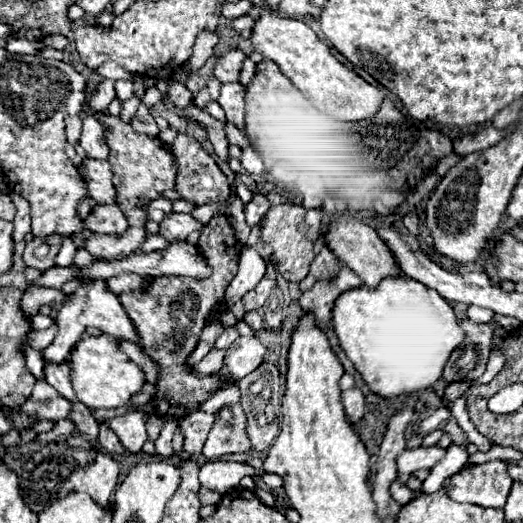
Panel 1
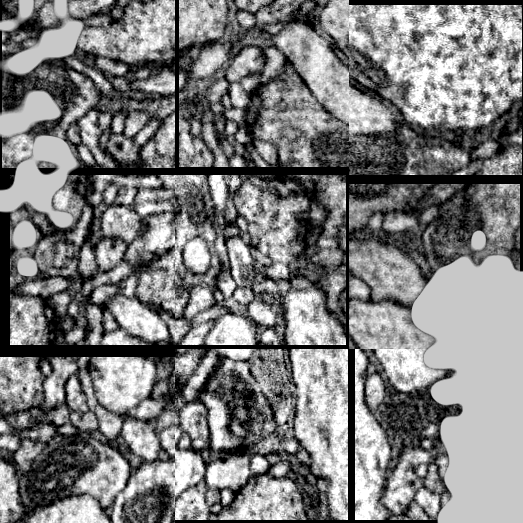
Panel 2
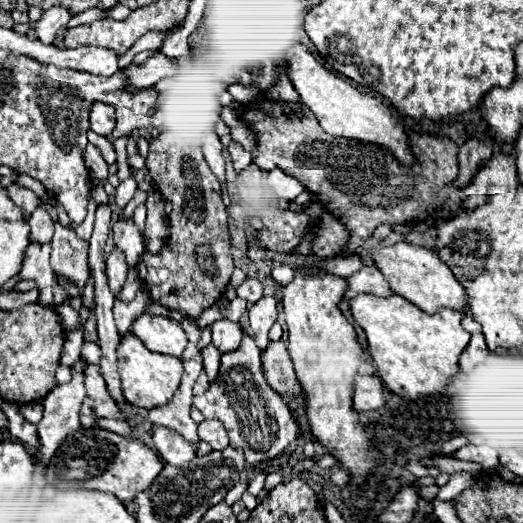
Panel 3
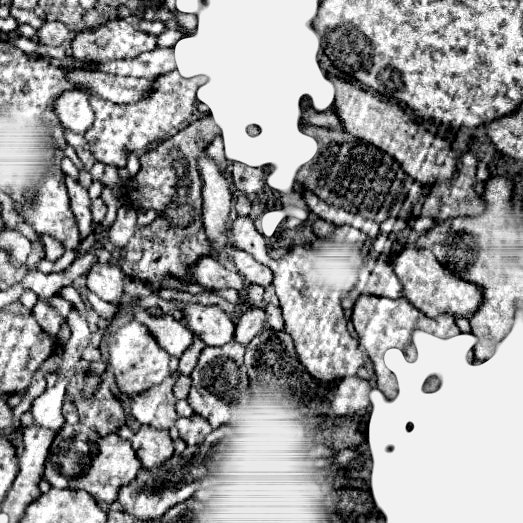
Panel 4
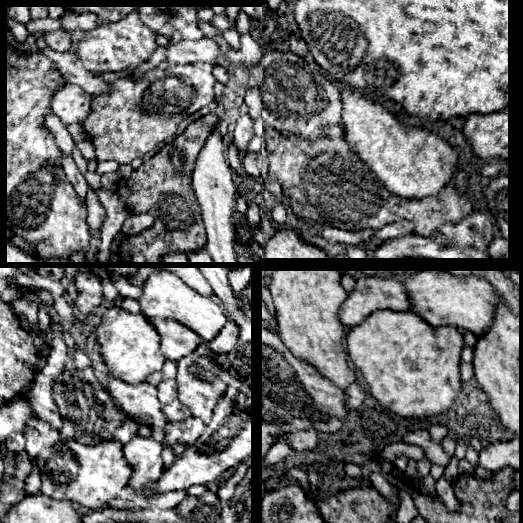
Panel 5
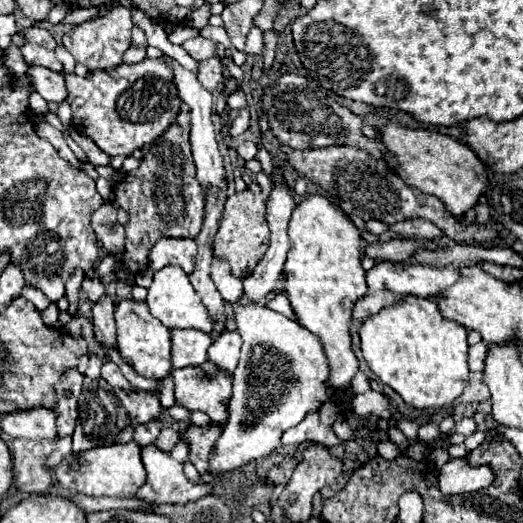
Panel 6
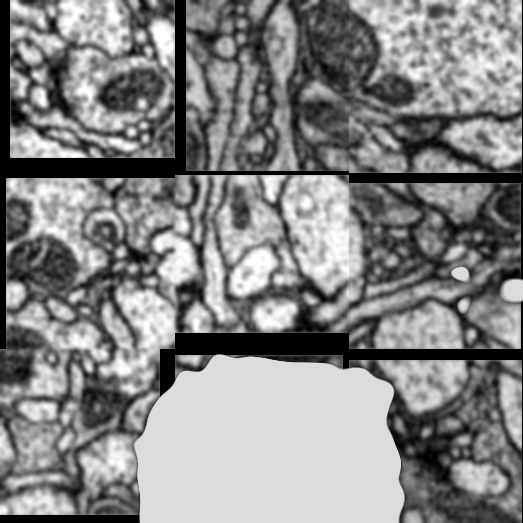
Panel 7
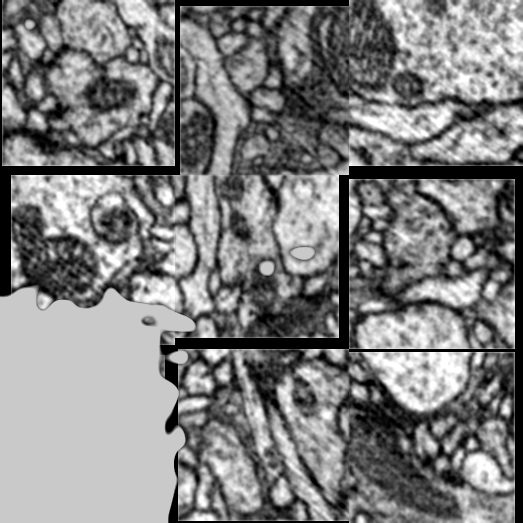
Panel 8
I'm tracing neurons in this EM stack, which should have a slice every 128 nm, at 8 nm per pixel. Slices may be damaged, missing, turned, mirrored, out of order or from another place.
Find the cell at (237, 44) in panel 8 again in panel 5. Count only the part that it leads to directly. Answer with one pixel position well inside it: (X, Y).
(184, 52)

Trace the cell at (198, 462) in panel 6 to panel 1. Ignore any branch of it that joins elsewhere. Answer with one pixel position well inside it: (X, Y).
(196, 426)

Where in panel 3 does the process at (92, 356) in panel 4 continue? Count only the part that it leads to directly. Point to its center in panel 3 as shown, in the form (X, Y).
(91, 352)

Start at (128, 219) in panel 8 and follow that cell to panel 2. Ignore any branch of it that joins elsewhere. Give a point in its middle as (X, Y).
(126, 197)

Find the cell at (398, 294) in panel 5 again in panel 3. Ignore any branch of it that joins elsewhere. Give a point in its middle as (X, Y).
(369, 281)

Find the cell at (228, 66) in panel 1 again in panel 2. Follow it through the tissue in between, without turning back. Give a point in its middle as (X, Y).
(250, 60)

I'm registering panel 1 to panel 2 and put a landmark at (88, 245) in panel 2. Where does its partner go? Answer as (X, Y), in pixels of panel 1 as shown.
(74, 244)

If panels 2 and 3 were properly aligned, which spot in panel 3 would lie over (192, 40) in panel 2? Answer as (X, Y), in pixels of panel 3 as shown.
(169, 35)

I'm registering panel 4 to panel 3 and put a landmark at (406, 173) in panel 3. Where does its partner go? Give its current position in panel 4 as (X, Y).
(419, 173)

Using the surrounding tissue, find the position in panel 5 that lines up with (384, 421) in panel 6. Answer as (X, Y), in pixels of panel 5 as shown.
(381, 433)

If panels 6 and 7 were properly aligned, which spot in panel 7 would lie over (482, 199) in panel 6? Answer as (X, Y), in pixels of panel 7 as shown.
(479, 200)

